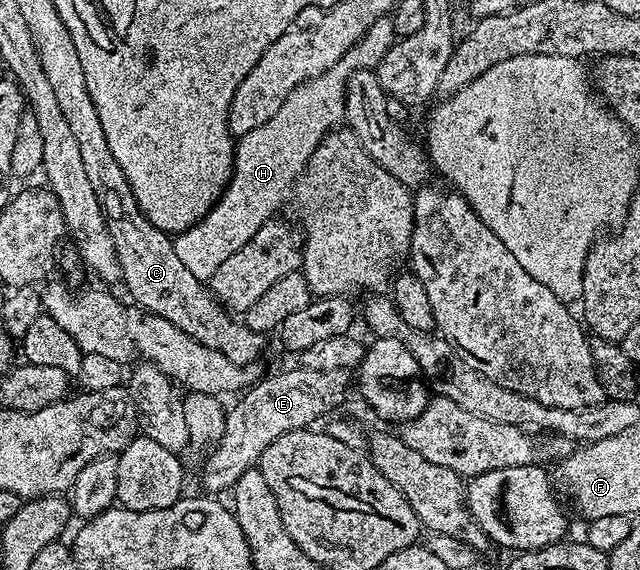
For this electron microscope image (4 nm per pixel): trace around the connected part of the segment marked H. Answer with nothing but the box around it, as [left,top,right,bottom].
[172,19,390,279]

